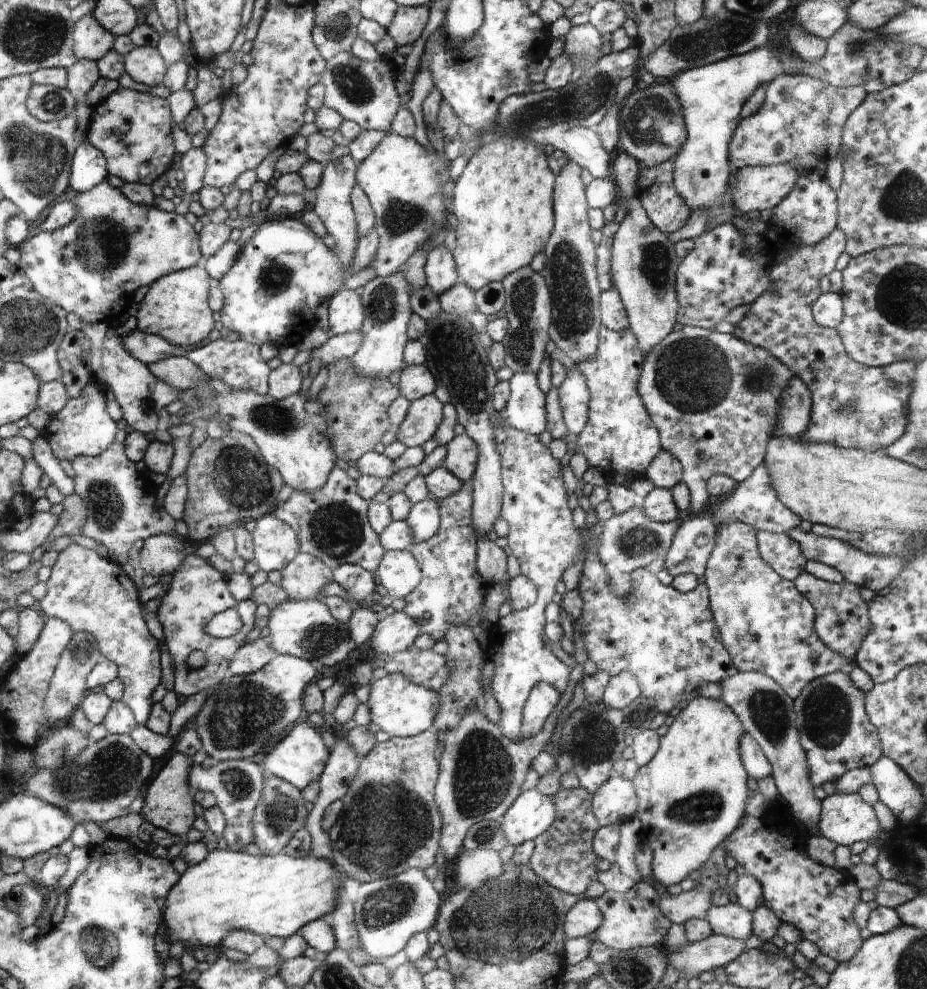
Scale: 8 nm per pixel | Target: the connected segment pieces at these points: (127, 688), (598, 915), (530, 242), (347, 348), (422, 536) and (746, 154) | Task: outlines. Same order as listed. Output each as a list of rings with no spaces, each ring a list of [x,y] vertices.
[[[74,543],[59,553],[47,586],[48,591],[41,600],[41,608],[49,617],[68,621],[75,634],[90,633],[97,640],[103,658],[111,660],[118,666],[119,677],[124,683],[121,700],[134,713],[138,725],[146,724],[150,718],[151,708],[155,704],[152,693],[161,683],[160,644],[146,628],[146,622],[142,620],[138,590],[132,584],[132,580],[122,572],[122,567],[118,566],[118,563],[108,562],[107,556],[101,557],[95,550]]]
[[[582,899],[567,912],[566,932],[568,938],[585,936],[593,938],[604,920],[602,911],[594,899]]]
[[[504,137],[482,144],[458,177],[452,197],[452,214],[456,217],[457,225],[454,227],[456,246],[451,253],[455,257],[460,282],[476,292],[527,267],[536,254],[543,252],[544,244],[551,238],[552,226],[555,226],[552,188],[555,188],[554,174],[548,168],[546,154],[540,152],[530,139]]]
[[[362,331],[331,336],[325,344],[313,350],[311,356],[320,358],[324,365],[329,365],[340,359],[352,358],[352,355],[360,350],[363,338]]]
[[[426,497],[422,502],[413,504],[405,521],[412,533],[412,546],[418,543],[425,543],[440,528],[441,516],[439,515],[438,502],[428,500]]]
[[[784,73],[778,76],[776,79],[772,79],[767,86],[766,102],[763,104],[761,110],[756,112],[755,115],[741,118],[741,121],[735,128],[734,134],[732,134],[732,140],[730,140],[729,144],[729,164],[731,170],[737,171],[744,167],[765,167],[766,165],[777,165],[780,163],[790,164],[798,168],[798,170],[800,170],[801,172],[804,171],[804,169],[808,171],[826,170],[828,161],[836,157],[842,148],[843,128],[846,126],[848,118],[850,118],[850,116],[854,114],[855,108],[862,106],[862,104],[866,101],[867,93],[868,92],[866,91],[866,89],[862,88],[862,86],[854,85],[853,87],[833,87],[832,84],[828,84],[827,82],[803,74],[787,75],[786,73]]]

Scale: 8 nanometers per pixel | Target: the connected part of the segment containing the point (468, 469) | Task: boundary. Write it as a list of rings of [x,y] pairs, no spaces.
[[[460,430],[446,448],[444,467],[459,477],[464,484],[470,483],[478,466],[479,449],[476,441]]]

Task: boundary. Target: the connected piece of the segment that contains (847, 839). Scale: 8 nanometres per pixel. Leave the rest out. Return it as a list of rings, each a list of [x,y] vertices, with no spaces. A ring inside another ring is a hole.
[[[857,792],[847,795],[841,795],[835,793],[834,795],[828,795],[823,801],[821,801],[821,817],[817,822],[818,830],[822,833],[821,836],[835,842],[837,845],[854,844],[854,842],[868,842],[876,836],[876,832],[880,832],[880,824],[878,824],[878,818],[872,810],[872,806],[868,806],[867,801],[863,799]]]

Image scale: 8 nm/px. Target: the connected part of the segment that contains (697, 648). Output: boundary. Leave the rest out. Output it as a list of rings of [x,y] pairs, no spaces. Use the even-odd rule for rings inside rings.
[[[592,547],[586,555],[584,570],[577,589],[583,600],[581,616],[575,621],[578,631],[586,643],[588,656],[598,668],[611,677],[624,671],[631,672],[639,682],[641,694],[652,699],[657,712],[669,714],[680,702],[691,702],[700,696],[699,688],[709,682],[721,683],[739,670],[731,663],[730,655],[724,648],[718,625],[711,611],[710,593],[707,585],[699,583],[695,589],[681,593],[674,589],[663,576],[657,576],[645,567],[632,574],[634,596],[622,600],[611,591],[606,568],[601,563],[597,550]]]

